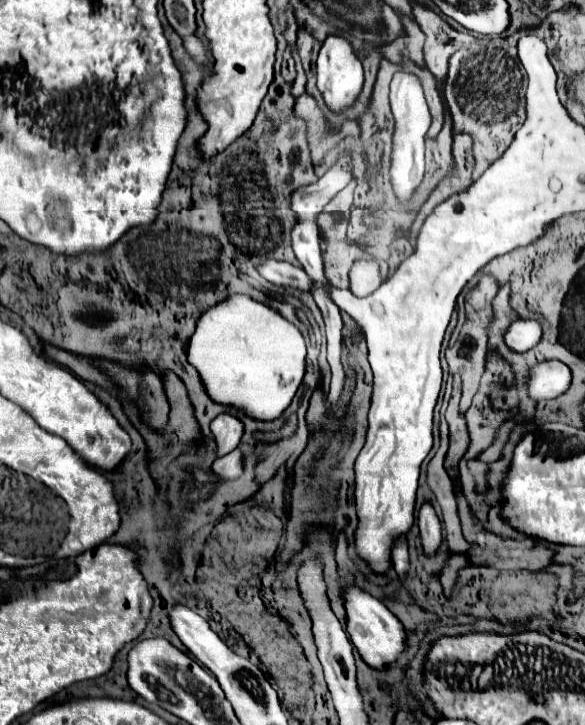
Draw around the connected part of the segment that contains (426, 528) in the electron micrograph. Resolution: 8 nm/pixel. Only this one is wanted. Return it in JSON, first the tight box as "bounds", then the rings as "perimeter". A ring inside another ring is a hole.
{"bounds":[418,504,442,556],"perimeter":[[[424,504],[418,518],[422,548],[426,556],[434,556],[442,546],[442,524],[430,504]]]}

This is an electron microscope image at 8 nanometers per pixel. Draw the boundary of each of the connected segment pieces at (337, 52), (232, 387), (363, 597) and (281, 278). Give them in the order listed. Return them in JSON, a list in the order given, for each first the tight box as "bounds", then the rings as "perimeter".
[{"bounds":[318,34,364,112],"perimeter":[[[328,34],[322,48],[320,48],[320,54],[318,54],[318,88],[320,88],[326,104],[334,112],[354,104],[360,90],[362,90],[362,80],[364,80],[362,62],[358,60],[352,44],[344,36]]]},{"bounds":[188,296,306,420],"perimeter":[[[230,296],[206,310],[198,320],[196,332],[188,344],[188,360],[200,372],[206,392],[214,402],[236,406],[256,420],[274,420],[290,406],[306,374],[306,344],[300,330],[278,312],[254,302],[250,296]]]},{"bounds":[344,584,408,668],"perimeter":[[[352,584],[344,590],[344,606],[346,606],[346,618],[348,618],[348,634],[352,638],[352,644],[356,646],[360,658],[372,666],[372,668],[386,668],[392,662],[400,658],[400,654],[406,648],[408,634],[402,626],[402,622],[376,598],[372,598],[366,592],[360,592]]]},{"bounds":[258,258,314,292],"perimeter":[[[270,258],[258,270],[274,286],[294,288],[294,290],[302,290],[302,292],[314,292],[312,278],[302,268],[296,268],[288,262],[278,262],[278,260]]]}]

